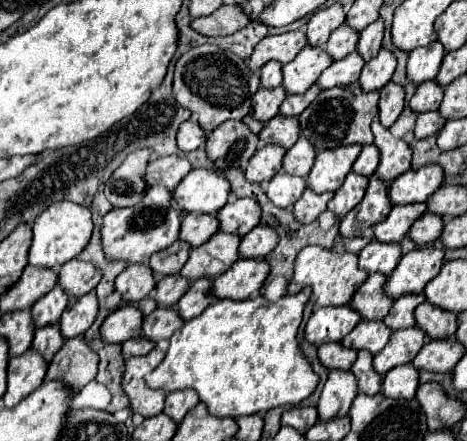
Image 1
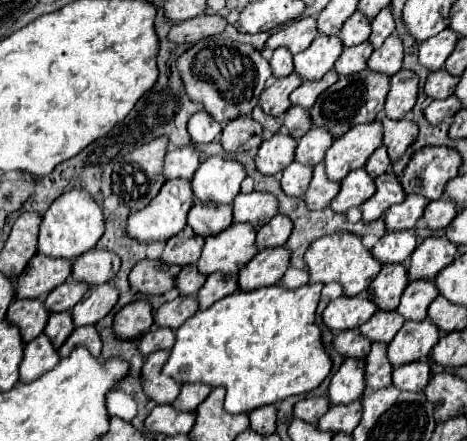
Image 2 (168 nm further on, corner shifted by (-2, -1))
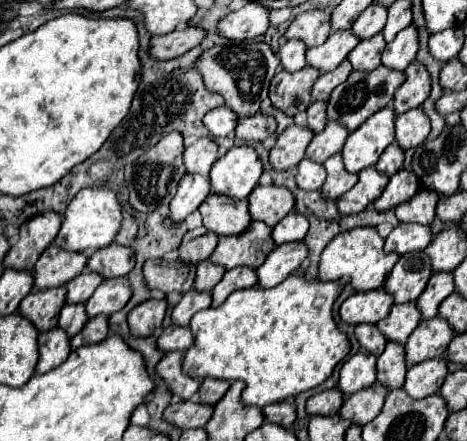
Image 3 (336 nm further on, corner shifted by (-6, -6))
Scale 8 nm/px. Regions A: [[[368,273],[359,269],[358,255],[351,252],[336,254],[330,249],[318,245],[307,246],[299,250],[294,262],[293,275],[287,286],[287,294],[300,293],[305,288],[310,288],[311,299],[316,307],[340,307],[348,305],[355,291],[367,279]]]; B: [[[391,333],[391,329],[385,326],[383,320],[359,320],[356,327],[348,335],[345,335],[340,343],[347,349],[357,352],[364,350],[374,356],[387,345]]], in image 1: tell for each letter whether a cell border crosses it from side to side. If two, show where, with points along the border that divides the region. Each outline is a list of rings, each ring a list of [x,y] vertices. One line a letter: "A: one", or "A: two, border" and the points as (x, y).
A: one
B: one

